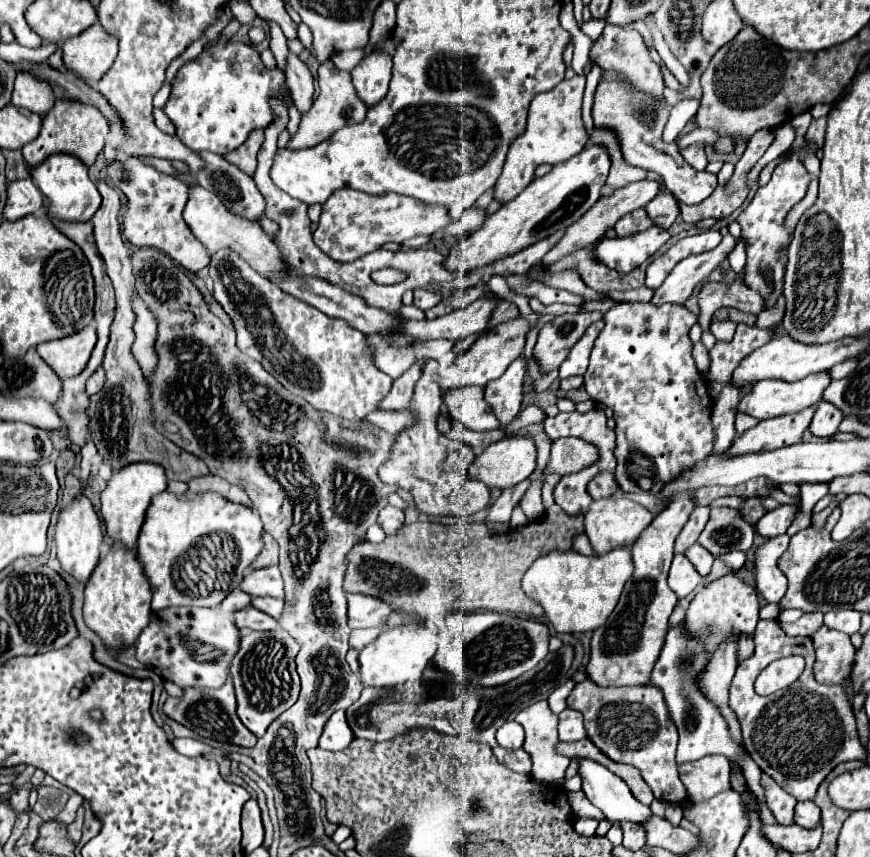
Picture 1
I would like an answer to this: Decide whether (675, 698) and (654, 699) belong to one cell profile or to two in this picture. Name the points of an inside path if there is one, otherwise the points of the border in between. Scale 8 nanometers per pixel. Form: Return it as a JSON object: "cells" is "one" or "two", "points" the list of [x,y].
{"cells":"two","points":[[650,683],[659,687],[664,692],[668,711],[675,721],[677,732],[679,733],[678,750],[676,751],[676,763],[678,763],[678,766]]}

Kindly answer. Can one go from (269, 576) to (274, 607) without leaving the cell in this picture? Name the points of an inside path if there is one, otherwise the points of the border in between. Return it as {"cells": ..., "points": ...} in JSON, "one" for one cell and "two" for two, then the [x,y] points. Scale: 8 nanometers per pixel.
{"cells":"two","points":[[253,598],[259,596],[270,596],[285,600]]}

